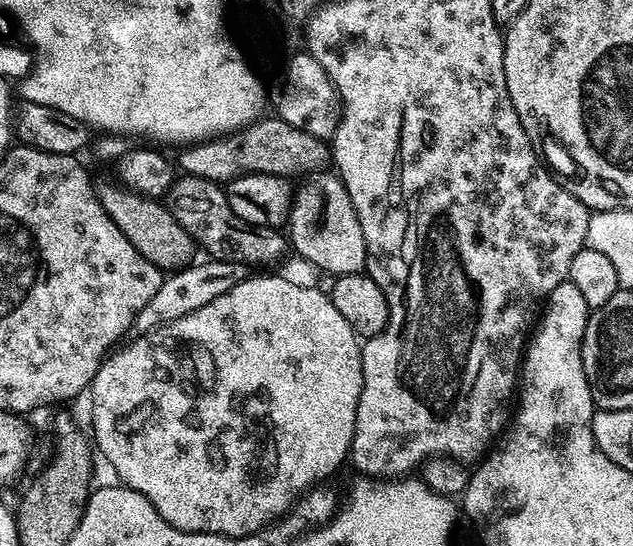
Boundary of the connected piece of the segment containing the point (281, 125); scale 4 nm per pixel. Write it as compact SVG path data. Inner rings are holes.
M277 116L263 117L241 133L235 132L185 147L179 154L182 155L179 156L177 165L180 170L182 165L183 175L219 184L236 181L244 174L256 173L294 180L297 174L318 174L332 162L331 147L323 139L308 132L300 132L300 128L292 128L292 124Z

